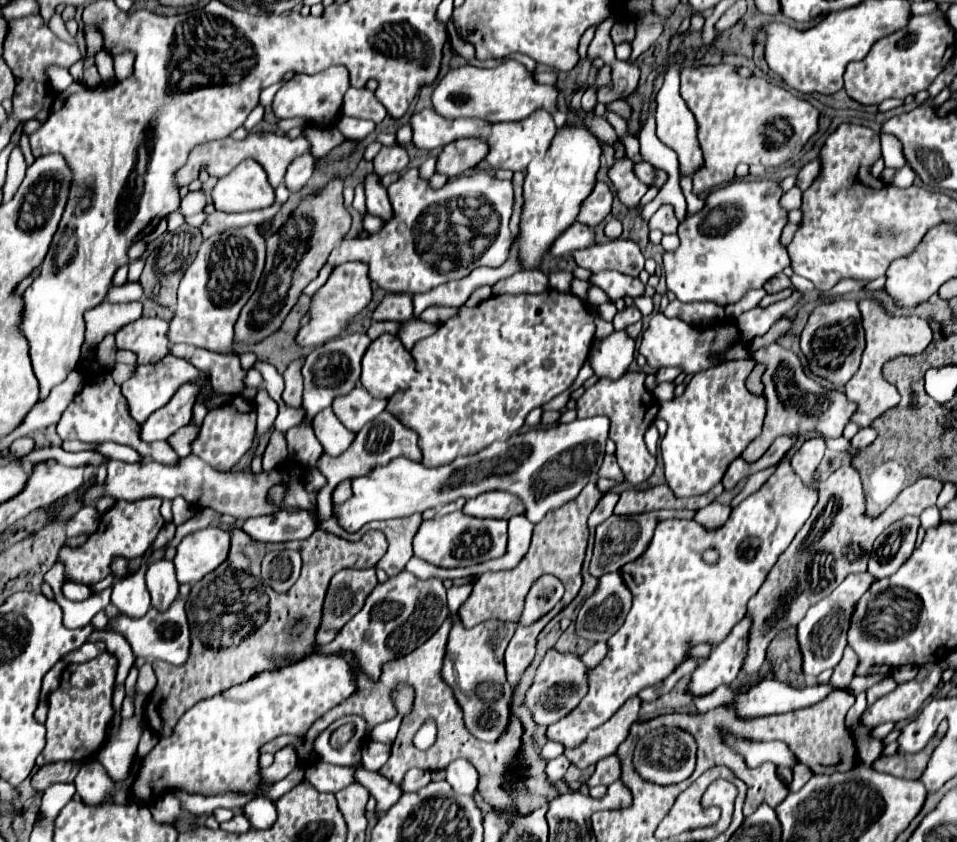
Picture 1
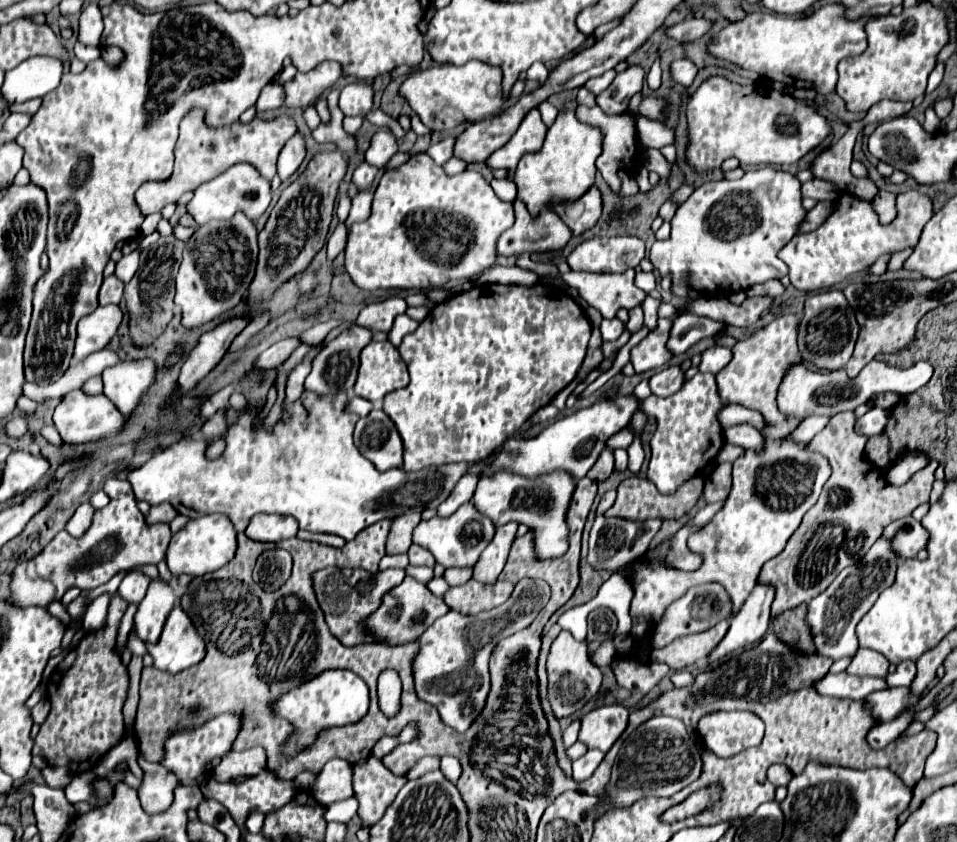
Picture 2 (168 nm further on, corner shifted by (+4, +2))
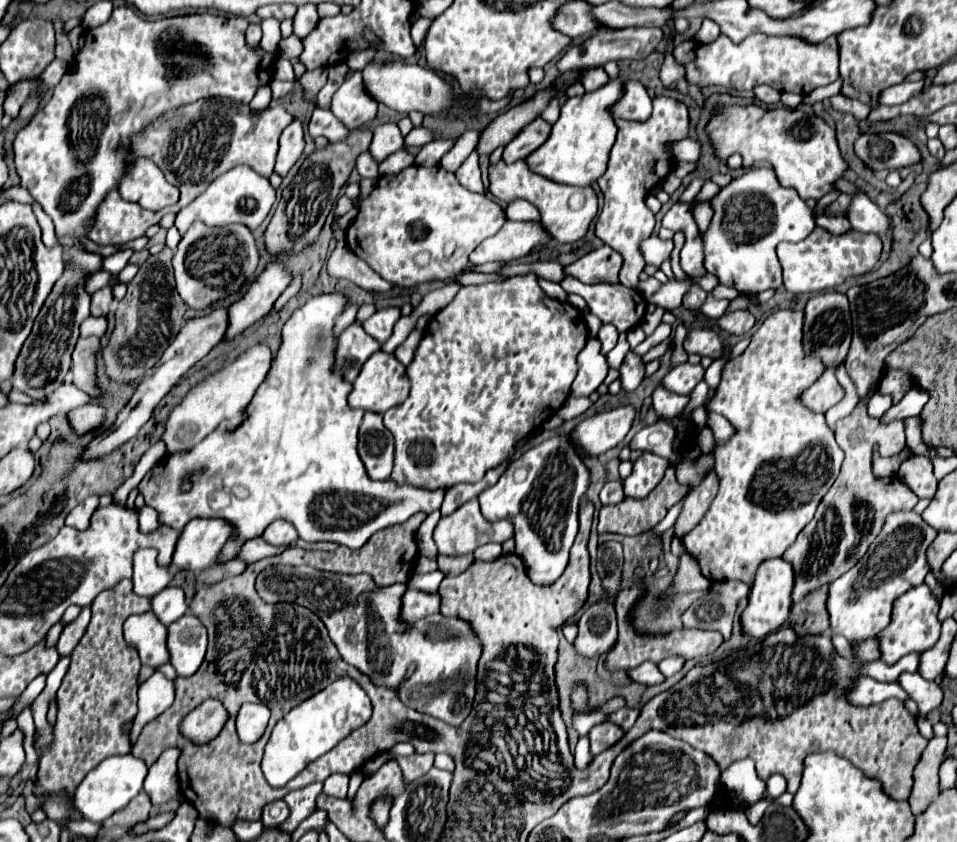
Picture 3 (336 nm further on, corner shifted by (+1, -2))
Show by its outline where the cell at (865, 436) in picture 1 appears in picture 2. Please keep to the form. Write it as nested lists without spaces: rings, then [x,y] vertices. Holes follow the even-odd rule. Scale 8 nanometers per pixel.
[[[874,407],[864,417],[858,419],[856,431],[862,433],[862,435],[866,435],[866,437],[872,437],[872,435],[882,433],[884,427],[886,427],[886,423],[888,423],[888,411]]]

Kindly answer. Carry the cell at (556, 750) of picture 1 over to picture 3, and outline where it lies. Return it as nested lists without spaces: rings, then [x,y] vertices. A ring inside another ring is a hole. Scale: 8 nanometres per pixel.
[[[591,713],[591,715],[575,715],[573,717],[573,729],[579,733],[579,737],[587,735],[589,729],[601,721],[605,721],[605,713]]]

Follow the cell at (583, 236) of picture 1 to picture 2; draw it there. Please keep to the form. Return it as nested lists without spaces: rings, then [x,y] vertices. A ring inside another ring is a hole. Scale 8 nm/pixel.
[[[516,201],[516,203],[514,203],[514,209],[520,209],[522,213],[516,213],[514,225],[512,225],[510,229],[506,229],[506,231],[498,237],[498,241],[496,241],[496,251],[498,251],[498,255],[506,255],[506,257],[508,257],[508,255],[524,253],[524,251],[528,251],[528,253],[558,251],[558,249],[562,249],[562,247],[568,243],[568,239],[572,237],[572,235],[570,235],[570,229],[568,229],[562,221],[558,221],[552,211],[542,211],[538,217],[532,217],[522,201]]]

